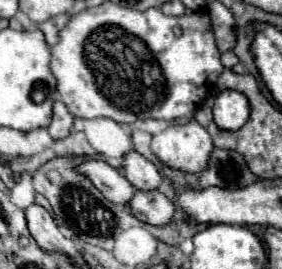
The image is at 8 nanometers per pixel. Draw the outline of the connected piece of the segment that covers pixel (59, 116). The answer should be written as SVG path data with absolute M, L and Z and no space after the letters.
M55 101L55 105L53 105L53 121L51 121L51 125L47 129L49 129L49 135L53 139L63 139L63 137L67 137L71 133L73 115L67 111L63 101Z

